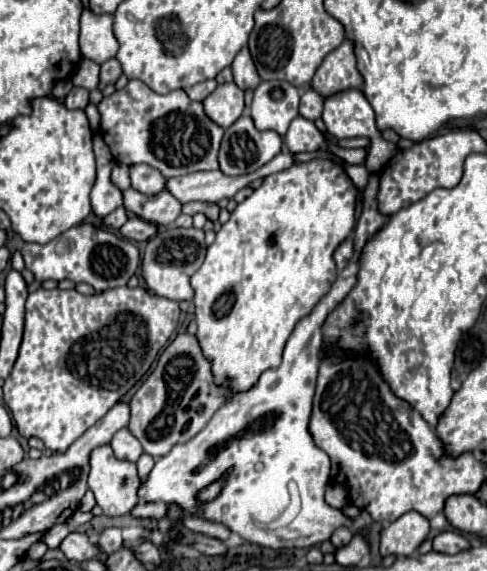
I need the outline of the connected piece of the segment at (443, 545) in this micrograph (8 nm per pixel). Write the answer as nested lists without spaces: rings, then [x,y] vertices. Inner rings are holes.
[[[442,531],[442,533],[438,533],[432,539],[432,547],[434,547],[434,551],[442,551],[442,553],[454,555],[454,553],[458,553],[462,549],[468,549],[470,545],[460,533],[456,533],[456,531]]]

